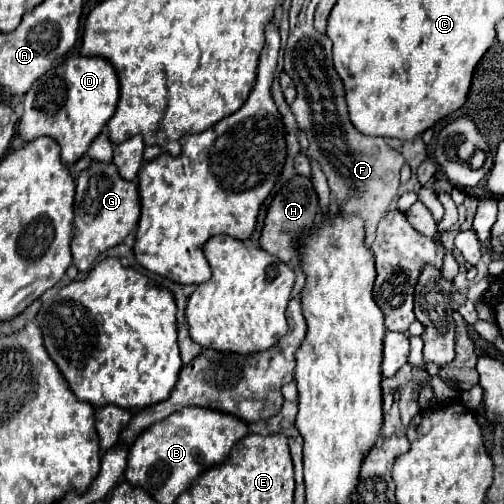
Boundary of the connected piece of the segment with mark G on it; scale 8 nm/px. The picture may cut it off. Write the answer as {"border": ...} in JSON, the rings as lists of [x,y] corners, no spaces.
{"border":[[[92,160],[90,168],[82,170],[76,180],[76,208],[74,208],[76,234],[72,240],[74,264],[80,272],[88,272],[96,258],[116,244],[120,244],[130,232],[136,230],[136,220],[140,216],[140,196],[138,184],[128,182],[118,174],[114,162]]]}

